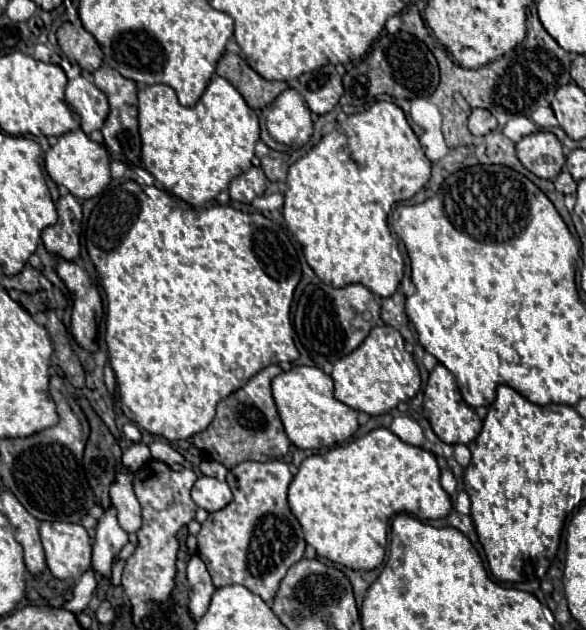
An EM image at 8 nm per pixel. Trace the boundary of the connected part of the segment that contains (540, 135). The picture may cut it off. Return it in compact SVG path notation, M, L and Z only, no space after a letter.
M538 131L522 137L516 143L520 163L542 179L556 179L564 167L562 145L550 131Z

